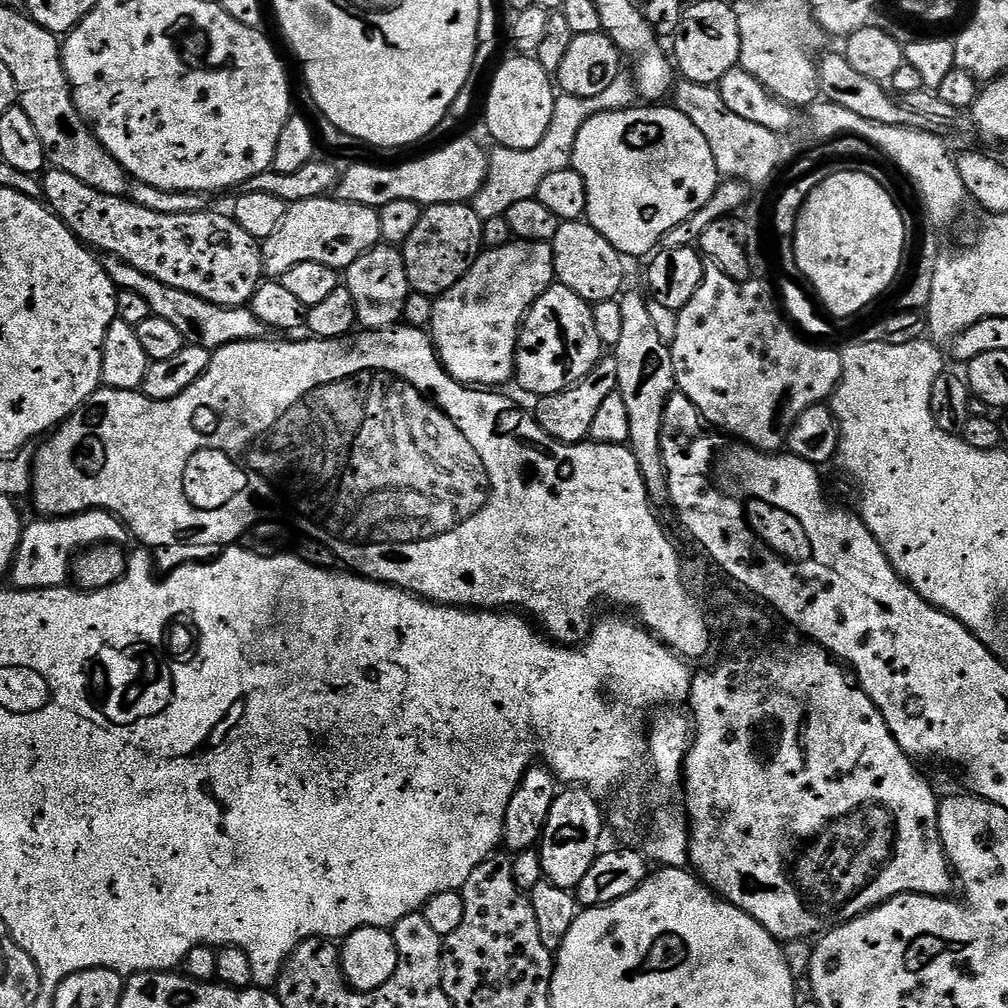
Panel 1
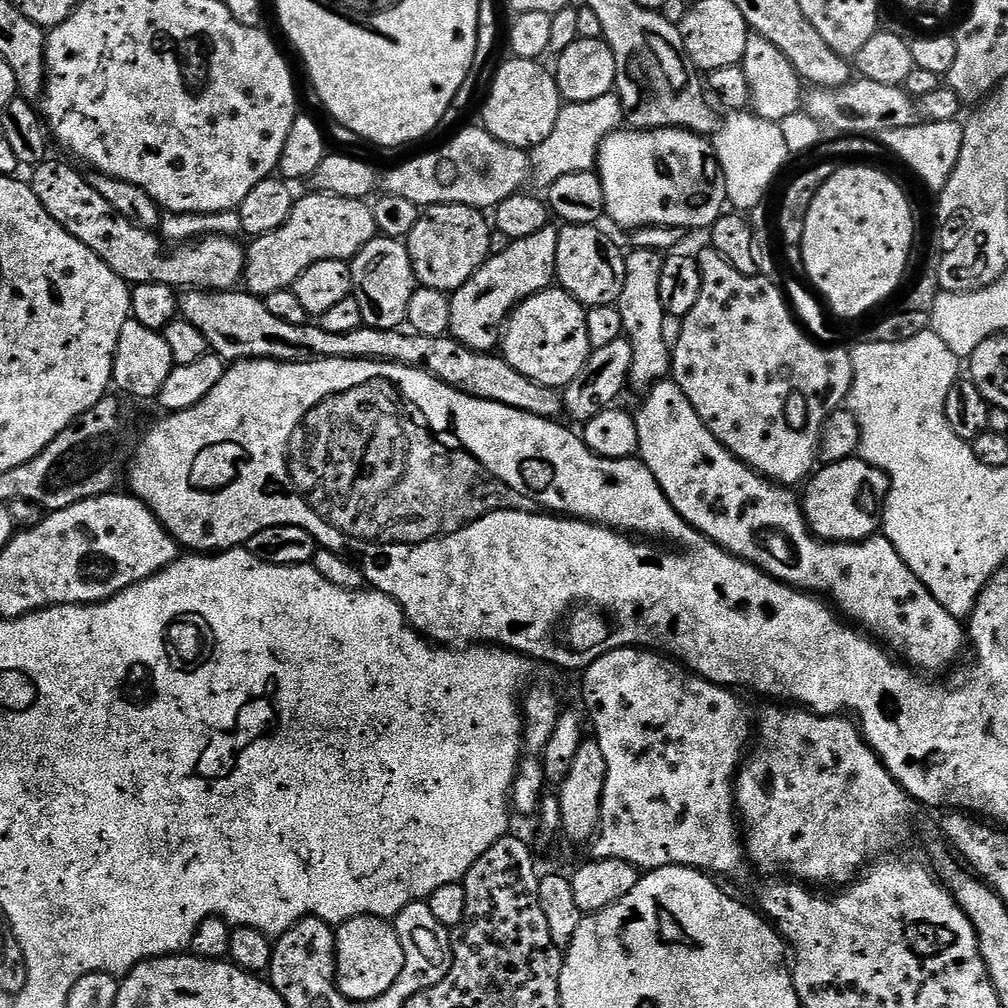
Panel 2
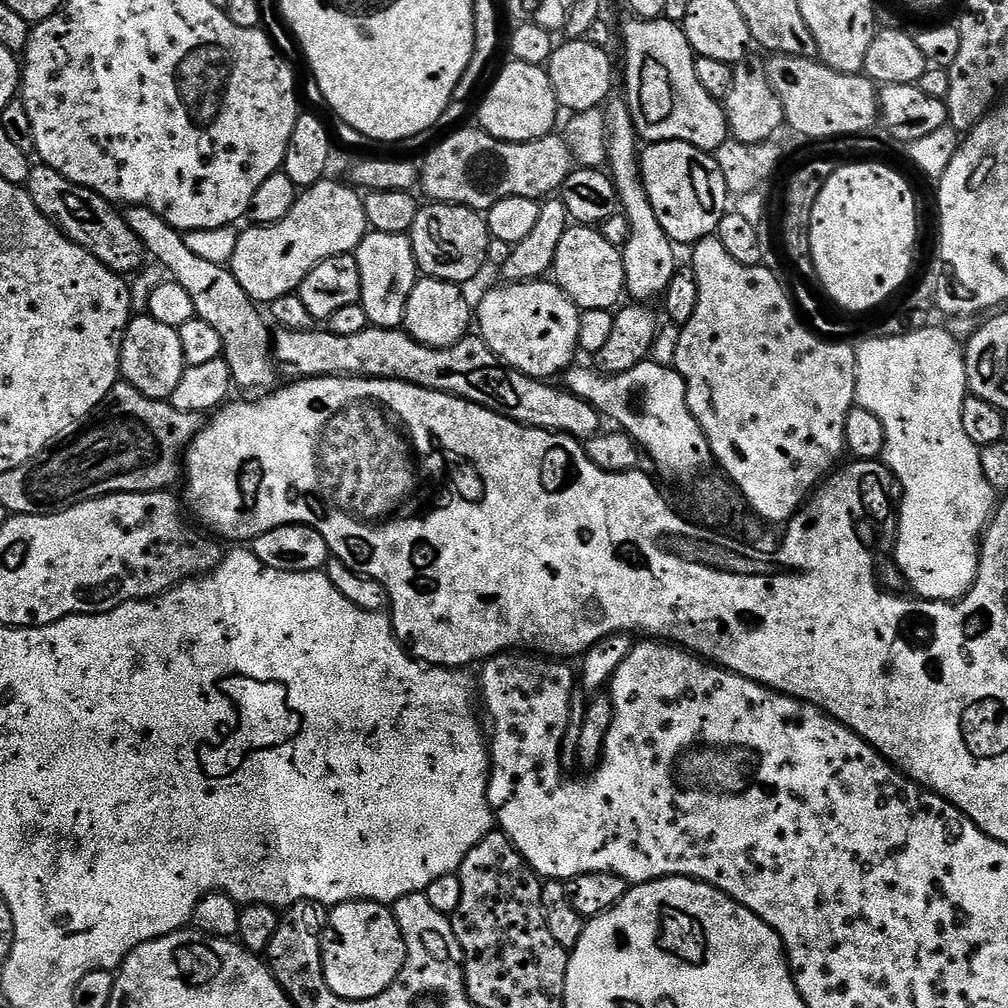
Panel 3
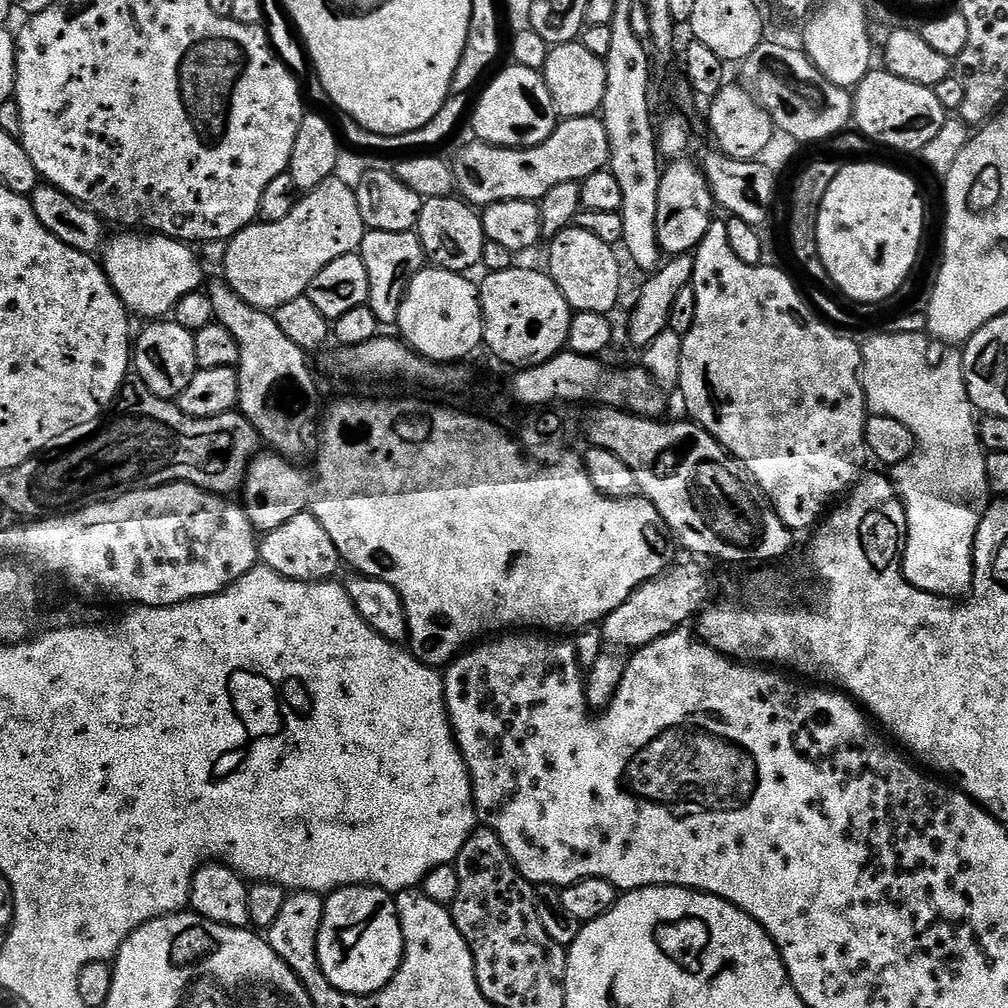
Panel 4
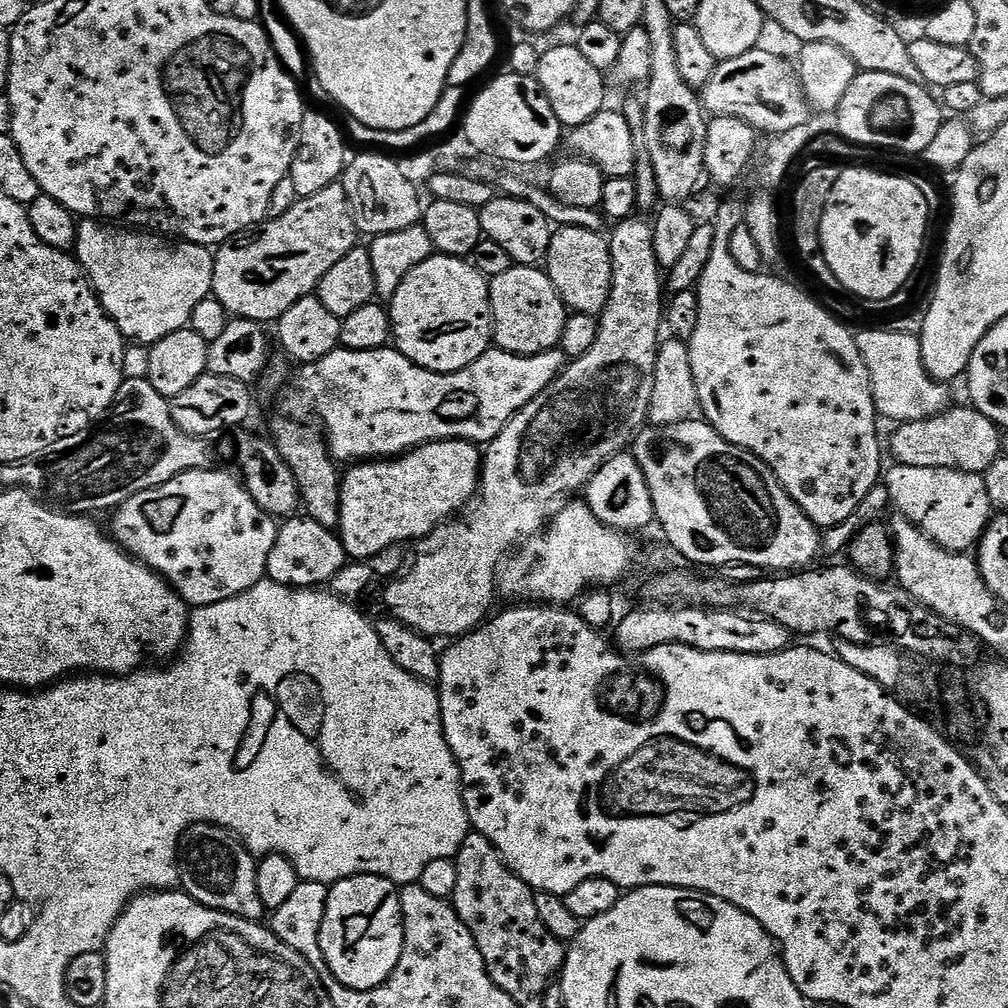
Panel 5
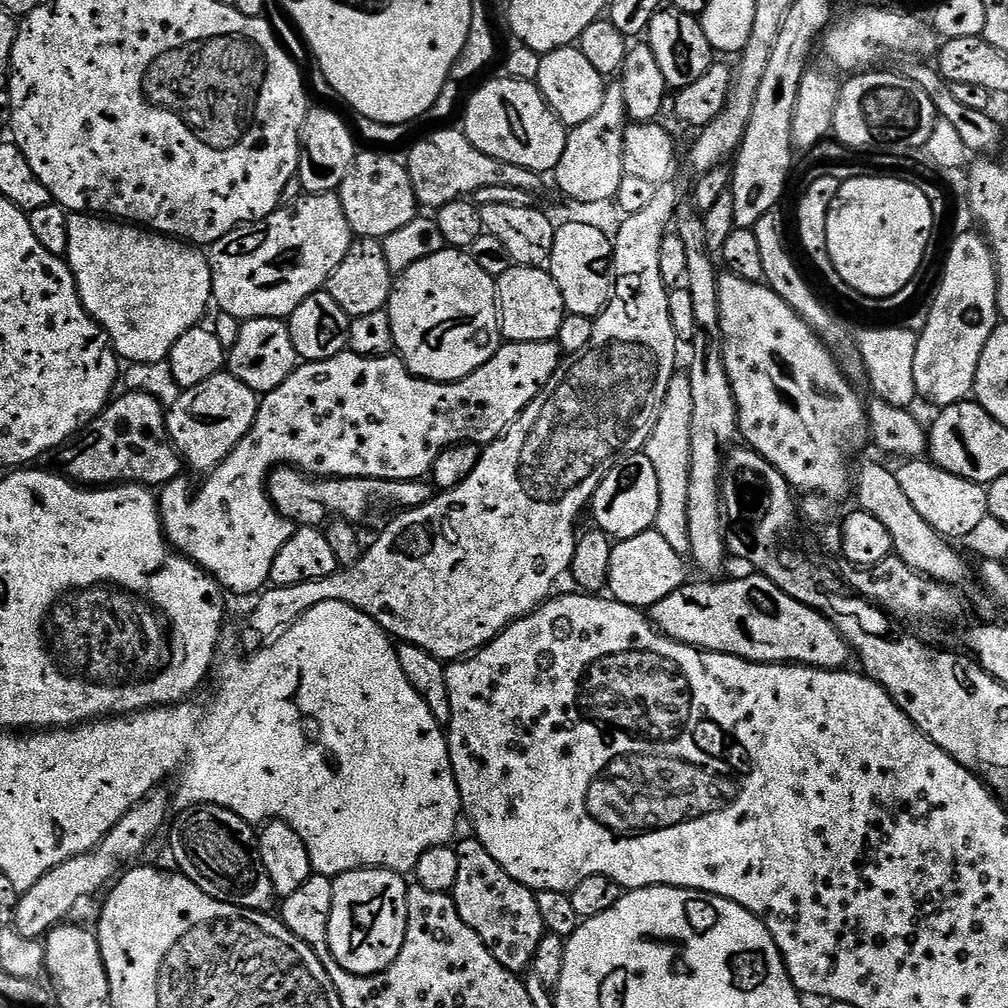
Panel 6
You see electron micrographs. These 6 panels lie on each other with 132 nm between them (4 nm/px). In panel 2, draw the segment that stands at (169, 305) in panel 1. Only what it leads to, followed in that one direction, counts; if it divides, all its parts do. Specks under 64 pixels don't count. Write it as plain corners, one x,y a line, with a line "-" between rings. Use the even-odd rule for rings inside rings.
247,290
185,291
180,296
179,315
201,332
209,349
225,362
281,360
308,364
311,360
330,358
386,360
390,364
408,364
411,368
423,368
425,372
437,376
441,382
449,384
454,390
465,392
479,400
498,402
502,406
514,406
514,410
522,410
526,414
556,420
564,412
564,397
557,389
542,386
526,378
526,374
518,374
518,370
514,370
514,366
510,366
503,355
475,352
448,334
417,336
404,330
387,332
381,328
367,326
350,330
350,334
330,334
322,330
316,322
281,322
274,318
274,314
270,314
270,310
266,310
261,297
254,296

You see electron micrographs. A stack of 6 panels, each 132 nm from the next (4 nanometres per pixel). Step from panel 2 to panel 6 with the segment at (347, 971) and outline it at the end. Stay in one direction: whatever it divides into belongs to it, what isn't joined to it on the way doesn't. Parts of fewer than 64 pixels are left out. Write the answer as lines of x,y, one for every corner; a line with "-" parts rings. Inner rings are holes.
359,868
335,877
334,902
330,906
328,941
330,954
350,974
373,976
396,961
406,938
409,881
385,868

